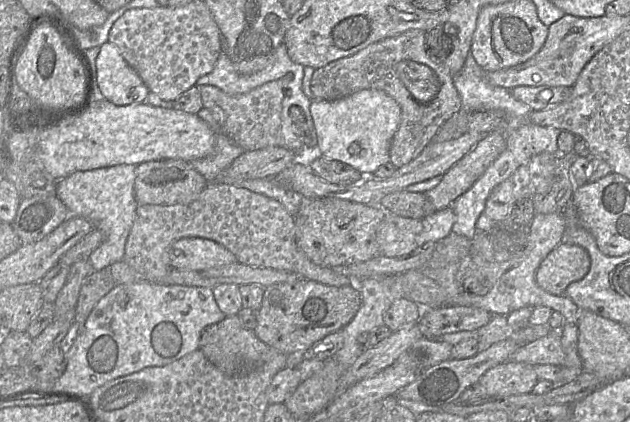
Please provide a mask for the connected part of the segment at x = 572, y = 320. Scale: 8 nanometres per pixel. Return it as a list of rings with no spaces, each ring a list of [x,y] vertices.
[[[562,213],[536,214],[526,230],[526,246],[520,258],[497,263],[472,259],[471,255],[461,264],[454,282],[447,287],[448,304],[451,306],[471,306],[484,309],[492,315],[505,315],[523,307],[546,306],[564,317],[560,329],[561,346],[565,361],[561,365],[559,384],[568,383],[580,375],[584,369],[578,352],[578,306],[565,295],[554,295],[542,289],[536,282],[535,273],[546,256],[563,242],[565,218]]]

